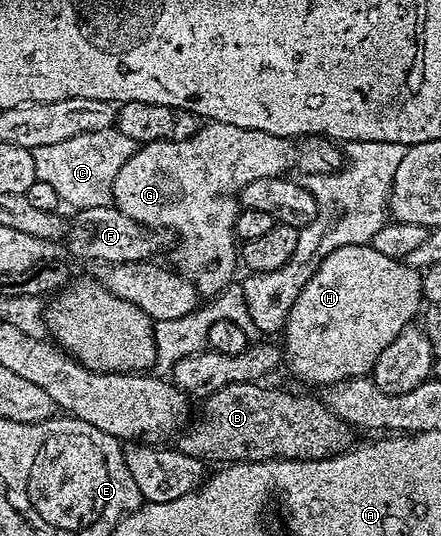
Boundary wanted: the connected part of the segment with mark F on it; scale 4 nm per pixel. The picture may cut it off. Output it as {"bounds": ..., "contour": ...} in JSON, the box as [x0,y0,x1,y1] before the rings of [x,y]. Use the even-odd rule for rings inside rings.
{"bounds":[69,204,172,262],"contour":[[[114,204],[80,210],[74,215],[69,226],[71,250],[79,258],[88,258],[91,262],[146,262],[156,257],[162,246],[170,247],[172,235],[165,230],[153,230],[151,227],[125,216]]]}

